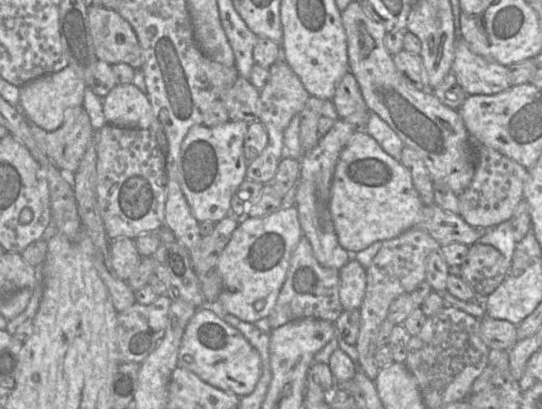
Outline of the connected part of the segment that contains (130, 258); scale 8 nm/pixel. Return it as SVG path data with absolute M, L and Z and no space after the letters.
M118 238L109 244L111 265L116 275L128 281L138 269L142 256L139 254L134 239Z

